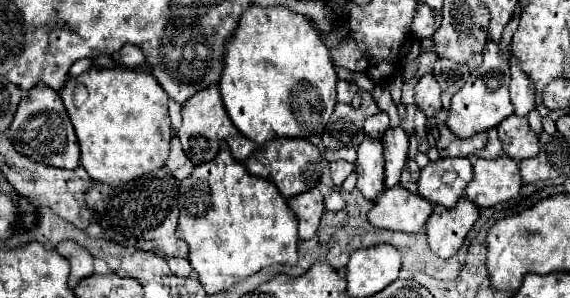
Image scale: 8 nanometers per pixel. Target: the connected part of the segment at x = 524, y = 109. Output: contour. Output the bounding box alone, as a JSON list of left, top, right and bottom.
[509,47,535,117]

